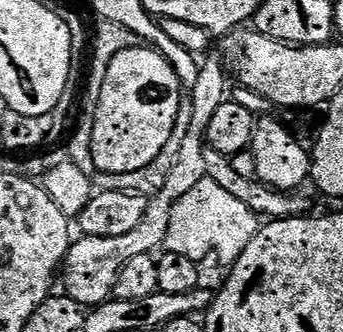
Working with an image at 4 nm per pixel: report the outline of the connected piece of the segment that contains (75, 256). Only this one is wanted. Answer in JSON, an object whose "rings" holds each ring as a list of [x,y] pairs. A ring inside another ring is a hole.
{"rings":[[[202,60],[196,82],[188,92],[188,107],[192,110],[192,126],[188,126],[188,134],[184,134],[184,146],[180,146],[180,154],[172,165],[172,174],[168,182],[154,196],[149,197],[146,205],[146,217],[132,230],[132,234],[124,234],[116,238],[100,238],[99,236],[82,236],[75,239],[66,252],[64,273],[66,272],[65,295],[71,296],[77,304],[97,306],[114,296],[114,287],[120,278],[122,267],[132,258],[140,254],[154,254],[165,245],[168,226],[172,222],[172,210],[180,198],[192,190],[192,186],[207,179],[207,163],[205,154],[208,151],[206,131],[212,122],[212,114],[227,103],[226,87],[230,84],[226,78],[226,68],[218,60]]]}

